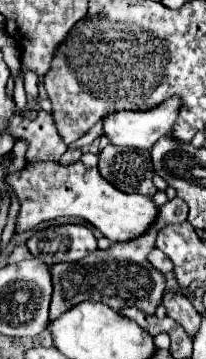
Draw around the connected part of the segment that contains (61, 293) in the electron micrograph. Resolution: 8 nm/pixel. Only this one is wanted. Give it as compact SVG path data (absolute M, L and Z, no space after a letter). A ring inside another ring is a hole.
M179 198L169 200L167 204L161 206L157 222L151 226L151 230L145 236L135 238L133 242L117 242L109 250L97 250L91 256L71 262L71 264L57 264L55 266L55 280L53 279L53 293L49 308L49 320L57 320L61 314L77 306L79 302L91 300L91 302L103 302L111 306L113 310L135 306L141 308L143 312L155 314L155 308L161 304L161 298L165 294L165 278L161 272L155 272L151 268L149 260L145 258L147 252L155 246L155 234L159 228L181 220L187 220L187 204Z

